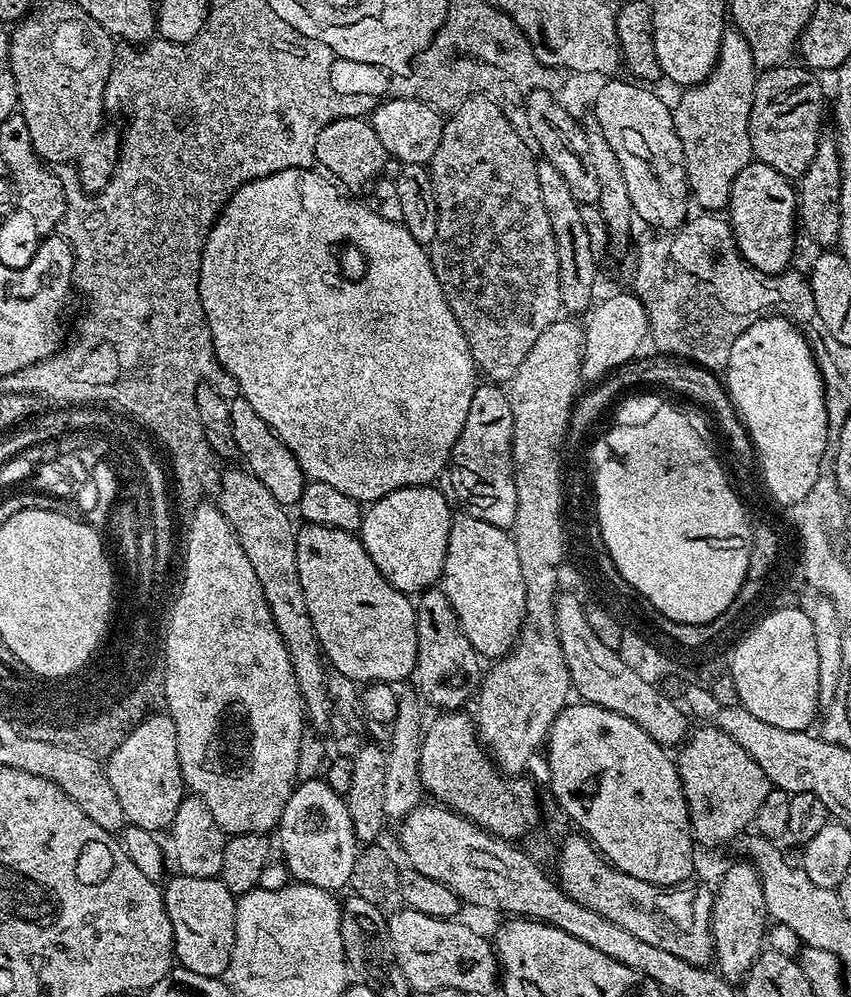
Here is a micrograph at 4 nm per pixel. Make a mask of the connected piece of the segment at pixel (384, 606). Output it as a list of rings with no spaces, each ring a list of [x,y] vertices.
[[[305,523],[296,534],[296,557],[298,558],[298,582],[302,582],[302,594],[306,594],[306,610],[310,614],[310,622],[316,631],[316,637],[320,643],[320,651],[326,657],[327,663],[333,669],[340,671],[356,682],[357,685],[367,686],[373,682],[378,684],[399,685],[399,680],[404,680],[416,671],[416,659],[418,658],[418,630],[416,629],[416,606],[405,593],[399,592],[370,562],[370,554],[366,554],[364,543],[360,541],[359,535],[353,534],[346,528],[332,528],[321,524]]]

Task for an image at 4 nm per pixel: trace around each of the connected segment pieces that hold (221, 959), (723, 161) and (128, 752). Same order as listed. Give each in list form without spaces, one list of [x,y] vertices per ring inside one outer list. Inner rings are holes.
[[[169,875],[162,888],[164,905],[174,934],[172,950],[175,959],[179,967],[186,970],[223,977],[230,966],[234,950],[237,897],[233,896],[232,891],[217,877],[175,875]]]
[[[735,30],[725,31],[720,43],[720,53],[711,74],[701,84],[685,87],[681,91],[684,93],[681,94],[680,101],[672,108],[674,130],[678,134],[678,142],[682,142],[684,151],[688,190],[695,207],[696,204],[698,206],[697,209],[707,210],[713,214],[727,209],[734,178],[738,178],[738,174],[742,174],[742,170],[747,164],[753,163],[748,115],[750,106],[754,102],[757,75],[758,69],[750,54],[750,46],[746,46],[746,38],[742,38],[742,34]]]
[[[171,716],[145,717],[107,756],[106,771],[128,824],[142,826],[142,830],[153,834],[160,834],[163,828],[164,831],[171,829],[174,814],[178,814],[178,806],[186,798],[186,785],[178,762],[178,734]]]

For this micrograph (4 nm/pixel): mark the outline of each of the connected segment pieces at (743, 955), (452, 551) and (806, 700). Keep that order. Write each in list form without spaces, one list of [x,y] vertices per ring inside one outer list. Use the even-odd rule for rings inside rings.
[[[747,859],[729,863],[723,877],[714,888],[711,931],[715,943],[714,964],[725,979],[743,981],[760,953],[765,951],[764,931],[770,925],[766,910],[766,894],[762,894],[762,882],[756,865]]]
[[[467,514],[453,515],[450,542],[446,542],[442,587],[446,598],[450,598],[450,606],[454,606],[454,614],[458,614],[458,622],[466,638],[470,638],[470,646],[474,646],[481,658],[504,657],[511,651],[523,626],[526,585],[522,580],[521,563],[518,562],[515,542],[505,529],[490,526],[490,522],[482,522],[482,518],[474,518]]]
[[[782,607],[766,627],[753,634],[737,653],[737,671],[732,677],[742,707],[750,710],[754,718],[762,718],[770,726],[782,726],[782,730],[811,729],[820,703],[818,649],[814,646],[814,626],[810,626],[803,607]]]

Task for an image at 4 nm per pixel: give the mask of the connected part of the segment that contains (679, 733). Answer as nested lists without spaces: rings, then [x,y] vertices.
[[[561,591],[556,598],[556,618],[558,641],[565,654],[575,695],[580,695],[577,697],[585,704],[597,704],[606,710],[614,710],[614,714],[622,714],[622,718],[630,718],[630,722],[642,726],[654,742],[665,746],[683,745],[690,735],[686,712],[684,717],[683,710],[666,693],[659,692],[662,690],[657,685],[646,682],[614,649],[597,638],[594,630],[590,630],[581,598],[579,600],[572,592]]]

